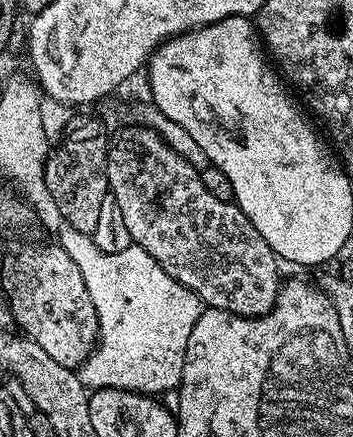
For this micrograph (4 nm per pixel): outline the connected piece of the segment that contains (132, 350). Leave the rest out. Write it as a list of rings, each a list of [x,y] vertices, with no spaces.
[[[64,223],[55,233],[56,243],[79,266],[79,274],[83,274],[83,282],[87,282],[87,294],[91,294],[91,302],[95,302],[95,314],[99,318],[99,347],[94,349],[88,360],[81,365],[79,375],[85,387],[90,390],[98,388],[118,388],[128,392],[142,394],[158,394],[181,387],[183,366],[187,354],[187,338],[191,338],[191,330],[195,330],[195,322],[201,317],[203,305],[200,298],[191,290],[187,290],[171,274],[167,274],[147,254],[147,250],[132,246],[119,254],[107,254],[95,246],[92,235],[75,230]]]

